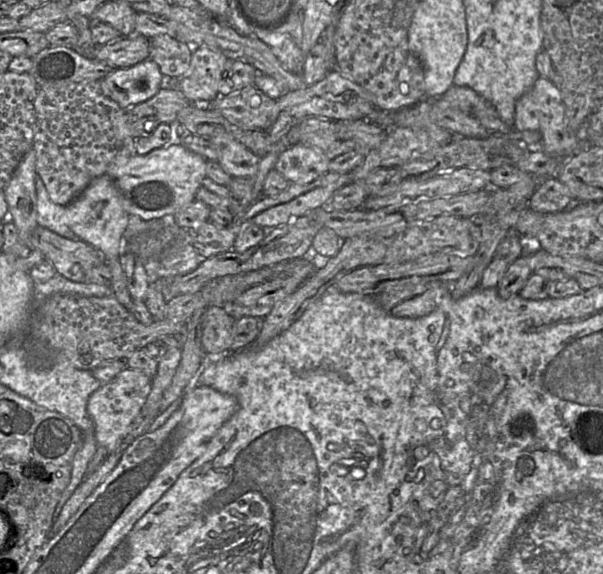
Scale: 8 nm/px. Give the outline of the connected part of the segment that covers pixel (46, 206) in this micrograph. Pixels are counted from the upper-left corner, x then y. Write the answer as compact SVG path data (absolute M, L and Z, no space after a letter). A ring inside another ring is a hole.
M36 176L37 224L70 240L79 240L66 223L65 206L55 204L49 198L43 181Z

